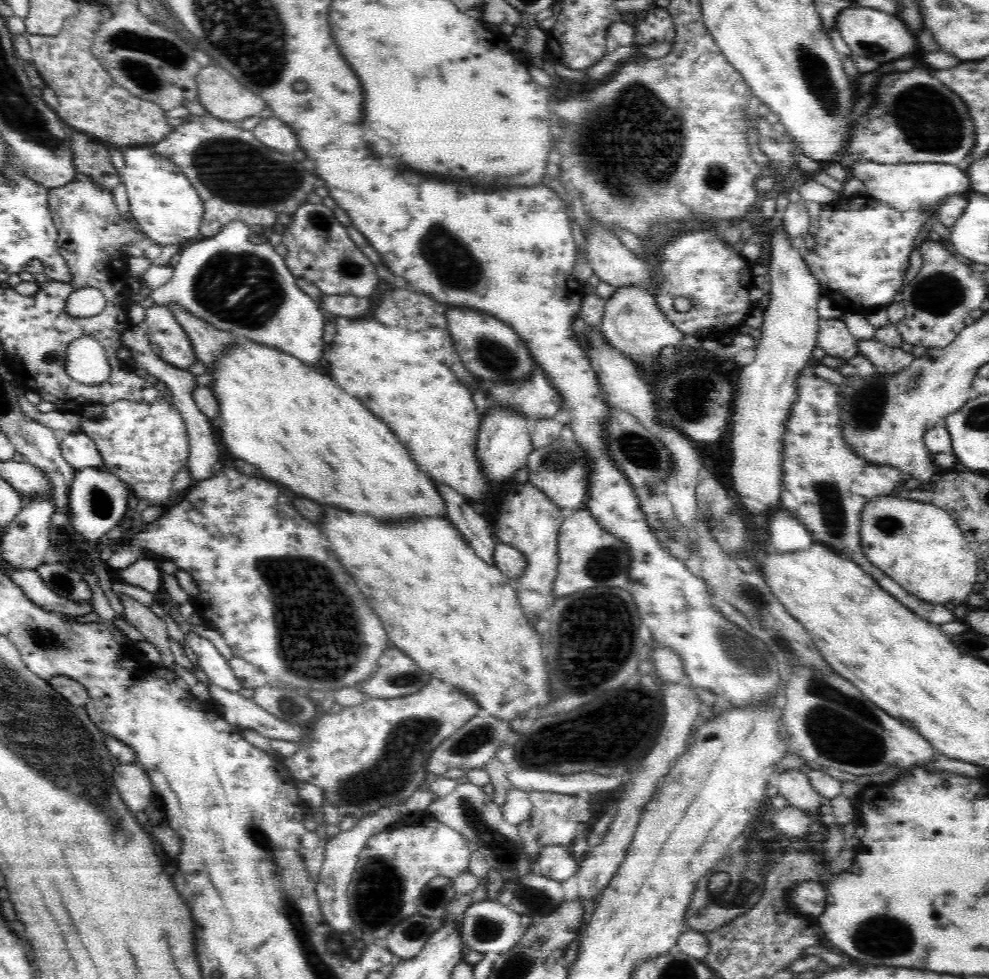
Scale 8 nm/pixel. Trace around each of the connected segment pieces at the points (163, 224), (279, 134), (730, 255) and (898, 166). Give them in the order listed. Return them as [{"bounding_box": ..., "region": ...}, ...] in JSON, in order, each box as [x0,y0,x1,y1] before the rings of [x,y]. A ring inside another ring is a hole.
[{"bounding_box":[119,147,204,247],"region":[[[130,147],[122,152],[125,168],[119,172],[125,184],[129,210],[146,238],[161,247],[198,240],[204,205],[200,195],[180,168],[155,150]]]},{"bounding_box":[252,116,298,154],"region":[[[274,116],[274,118],[262,120],[252,131],[260,142],[272,147],[274,150],[288,150],[288,154],[292,150],[296,150],[298,138],[292,132],[292,128],[284,124],[283,119]]]},{"bounding_box":[654,228,755,336],"region":[[[710,228],[710,230],[694,230],[694,232],[682,232],[682,234],[678,234],[678,236],[674,236],[674,240],[672,242],[668,242],[666,246],[664,246],[664,250],[660,250],[658,252],[658,262],[662,262],[662,266],[660,266],[660,278],[664,279],[664,286],[658,290],[658,296],[655,296],[654,300],[658,300],[658,307],[660,308],[660,312],[664,313],[666,320],[668,320],[669,324],[672,324],[673,328],[676,328],[677,332],[686,332],[686,334],[690,334],[690,336],[694,336],[694,332],[700,332],[700,330],[706,330],[708,334],[712,334],[712,332],[718,332],[718,330],[726,330],[728,326],[736,326],[738,322],[742,322],[744,318],[746,318],[746,314],[750,312],[750,308],[755,308],[754,306],[750,306],[750,300],[748,300],[748,294],[750,294],[750,290],[755,288],[754,275],[752,274],[752,270],[750,270],[750,264],[744,258],[740,258],[734,250],[730,250],[720,238],[718,238],[718,234]],[[676,298],[685,298],[690,301],[690,309],[686,310],[686,312],[679,312],[674,307],[674,300]]]},{"bounding_box":[849,161,968,210],"region":[[[857,161],[849,164],[850,178],[858,178],[866,186],[866,196],[886,202],[896,210],[916,210],[917,207],[932,206],[941,198],[968,194],[968,176],[954,166],[944,162],[900,162],[878,163]]]}]

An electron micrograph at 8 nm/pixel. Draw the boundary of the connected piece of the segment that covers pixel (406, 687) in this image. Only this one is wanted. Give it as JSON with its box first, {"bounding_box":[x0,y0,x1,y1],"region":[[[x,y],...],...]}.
{"bounding_box":[359,648,432,698],"region":[[[390,648],[377,659],[377,667],[359,684],[359,689],[374,698],[400,698],[420,690],[432,678],[404,652]]]}

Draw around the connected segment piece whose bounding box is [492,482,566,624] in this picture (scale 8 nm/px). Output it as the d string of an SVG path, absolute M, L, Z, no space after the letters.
M532 482L520 488L512 486L510 490L506 489L502 500L496 514L498 518L495 516L492 521L493 536L497 542L510 543L526 555L527 568L522 576L517 578L517 594L526 617L534 624L536 618L541 618L549 604L555 601L553 584L559 568L558 537L566 512L552 503L546 491L536 487Z

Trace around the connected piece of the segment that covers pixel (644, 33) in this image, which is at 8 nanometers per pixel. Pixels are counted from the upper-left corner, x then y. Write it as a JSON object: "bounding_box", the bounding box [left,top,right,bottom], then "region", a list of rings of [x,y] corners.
{"bounding_box":[635,5,675,44],"region":[[[653,5],[647,11],[644,20],[635,29],[636,44],[658,44],[671,42],[675,38],[673,18],[667,9]]]}

